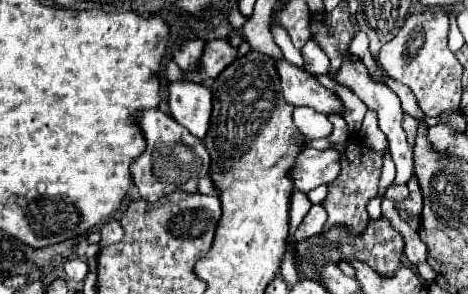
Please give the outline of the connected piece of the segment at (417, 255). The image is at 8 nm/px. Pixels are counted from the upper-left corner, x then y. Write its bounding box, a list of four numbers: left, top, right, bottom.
[389,216,427,264]

